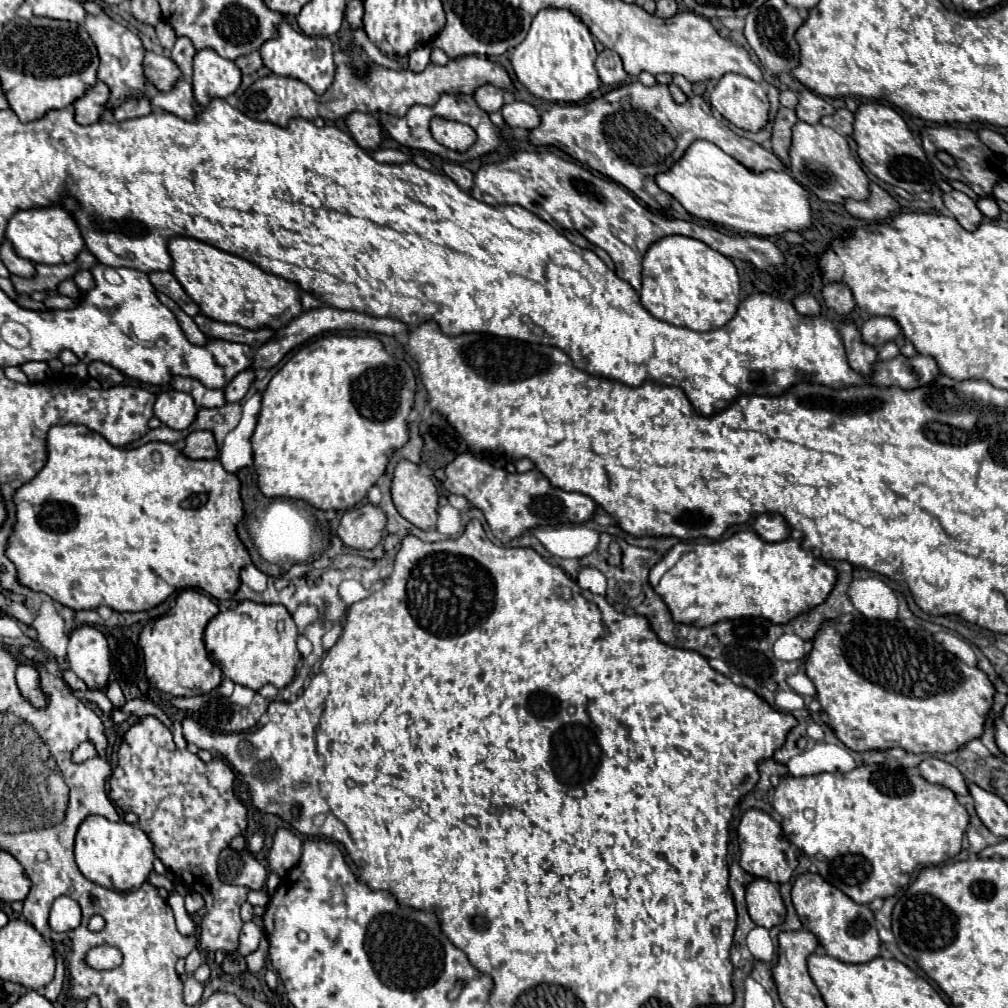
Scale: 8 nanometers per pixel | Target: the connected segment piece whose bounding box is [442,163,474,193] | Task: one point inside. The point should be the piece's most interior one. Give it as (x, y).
(460, 175)

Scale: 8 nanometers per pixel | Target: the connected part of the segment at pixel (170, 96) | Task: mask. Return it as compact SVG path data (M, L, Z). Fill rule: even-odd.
M178 79L170 91L158 91L152 97L152 105L174 113L178 117L184 117L186 121L192 121L196 113L200 113L200 105L196 105L196 99L192 95L192 83L186 79Z

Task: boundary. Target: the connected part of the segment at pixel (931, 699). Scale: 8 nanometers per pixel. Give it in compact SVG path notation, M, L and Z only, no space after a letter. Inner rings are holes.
M854 617L848 623L824 621L822 627L818 629L816 637L812 639L812 649L810 649L810 653L808 653L806 661L804 661L804 667L808 671L810 681L816 687L816 699L822 705L822 711L828 715L830 729L852 751L872 751L872 749L884 751L884 749L892 749L892 747L902 747L902 749L906 749L910 753L950 753L950 751L956 751L966 741L978 739L982 735L984 719L986 719L986 713L990 711L992 699L994 699L994 687L988 681L988 677L984 675L984 671L958 661L940 643L936 643L934 637L926 629L906 627L902 621L870 621L870 619L864 619L864 617Z

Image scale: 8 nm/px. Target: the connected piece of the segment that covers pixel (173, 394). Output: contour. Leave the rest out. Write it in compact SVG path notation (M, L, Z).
M166 389L154 403L154 415L170 429L186 429L196 419L196 405L188 393Z

